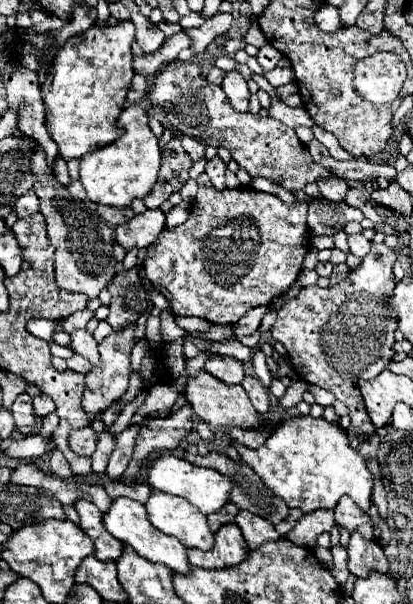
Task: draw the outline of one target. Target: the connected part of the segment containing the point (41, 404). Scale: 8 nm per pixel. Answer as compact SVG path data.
M36 395L34 399L32 399L32 405L34 405L34 411L36 411L36 415L40 415L40 417L46 417L48 413L52 413L56 407L54 407L54 401L50 399L50 397L46 397L46 395Z

